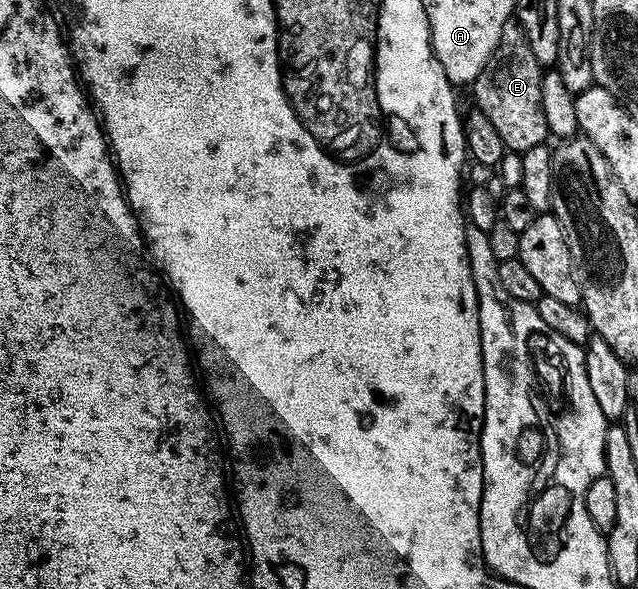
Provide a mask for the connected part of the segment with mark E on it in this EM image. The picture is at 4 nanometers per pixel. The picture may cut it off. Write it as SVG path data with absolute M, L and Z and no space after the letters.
M510 17L500 32L498 46L492 52L488 64L472 83L477 109L488 116L492 128L496 128L500 140L507 151L521 152L536 148L547 141L548 131L544 120L542 103L542 75L544 68L536 60L532 48L528 45L528 36L517 18Z

